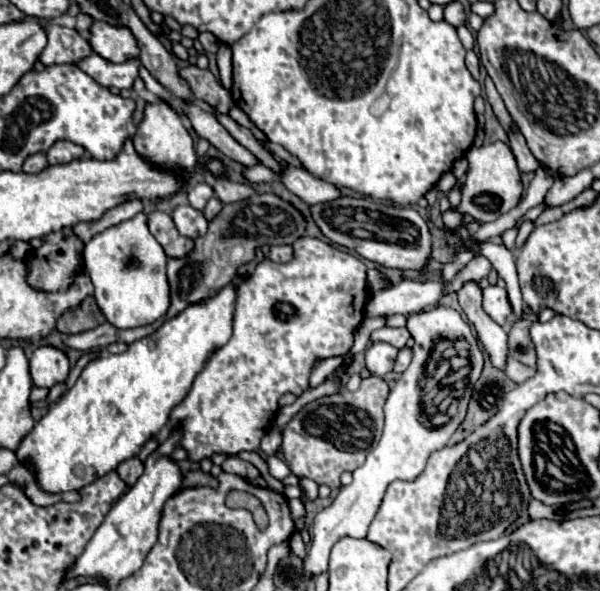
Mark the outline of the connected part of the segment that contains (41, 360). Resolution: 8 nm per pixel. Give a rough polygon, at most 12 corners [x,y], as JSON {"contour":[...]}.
{"contour":[[40,345],[30,357],[36,387],[66,381],[70,361],[56,347]]}

